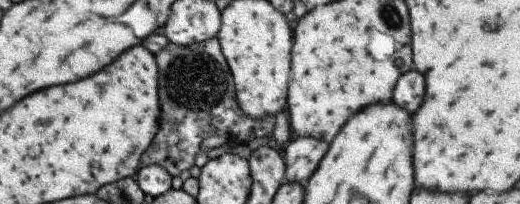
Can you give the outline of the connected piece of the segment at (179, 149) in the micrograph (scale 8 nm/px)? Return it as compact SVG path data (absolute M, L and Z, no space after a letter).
M216 37L200 44L184 46L169 42L158 53L154 53L153 57L156 63L156 95L158 95L160 116L153 141L140 155L140 167L160 165L171 177L178 176L193 166L194 155L199 152L200 143L208 136L219 136L231 145L247 144L252 140L269 141L274 127L274 116L253 118L242 113L235 100L235 85L231 71L220 51Z

